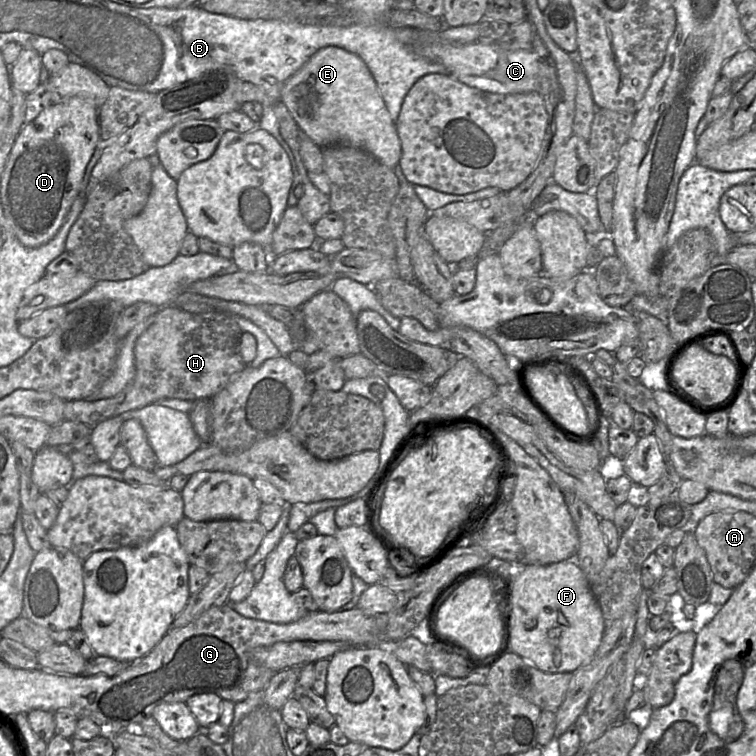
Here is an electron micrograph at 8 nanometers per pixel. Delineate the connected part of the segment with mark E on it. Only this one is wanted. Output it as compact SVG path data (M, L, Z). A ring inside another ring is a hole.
M335 46L316 51L283 84L280 101L297 126L321 148L350 145L365 150L388 168L399 164L401 145L376 83L364 62Z

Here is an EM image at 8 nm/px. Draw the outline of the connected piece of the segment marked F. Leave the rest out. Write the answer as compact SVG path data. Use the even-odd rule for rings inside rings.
M575 559L548 565L517 566L514 574L508 574L504 582L511 614L510 647L513 653L545 673L573 673L591 660L601 643L605 622L589 580Z

